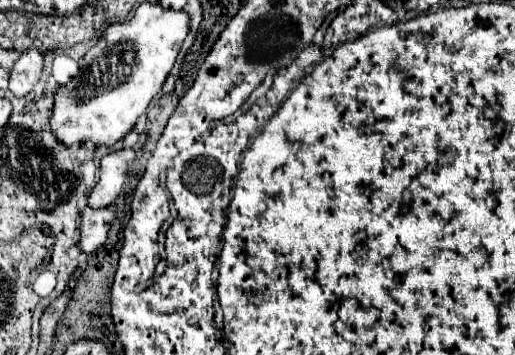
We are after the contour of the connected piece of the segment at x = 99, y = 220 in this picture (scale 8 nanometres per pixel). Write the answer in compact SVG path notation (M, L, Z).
M84 208L80 216L80 240L78 248L84 254L94 252L106 242L106 234L110 230L110 222L114 220L114 210L112 208L102 208L102 210L92 210Z

